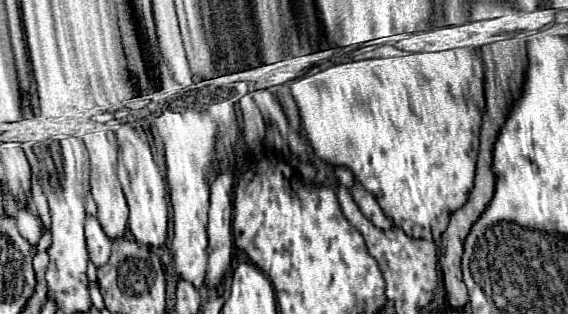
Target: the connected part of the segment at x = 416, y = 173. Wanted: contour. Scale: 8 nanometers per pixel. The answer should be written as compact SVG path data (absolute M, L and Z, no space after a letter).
M392 45L381 46L381 57L373 60L349 60L330 68L321 70L313 76L297 78L291 84L291 94L299 106L303 128L311 140L311 146L315 148L315 154L325 160L331 166L347 166L353 170L359 184L363 184L379 202L379 206L385 210L389 218L393 218L395 226L403 228L407 236L411 238L425 238L431 242L439 242L443 230L447 228L447 222L451 214L467 204L467 198L471 194L473 176L475 176L475 164L477 164L477 152L479 152L479 128L481 118L485 110L485 96L483 96L483 62L477 56L475 50L463 50L463 48L451 48L445 52L427 52L427 54L411 54L403 52Z

